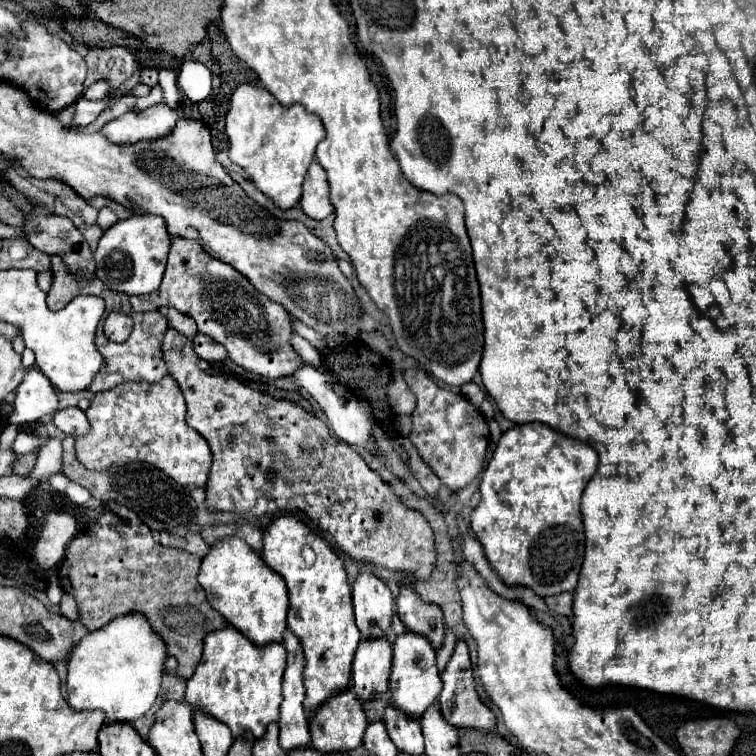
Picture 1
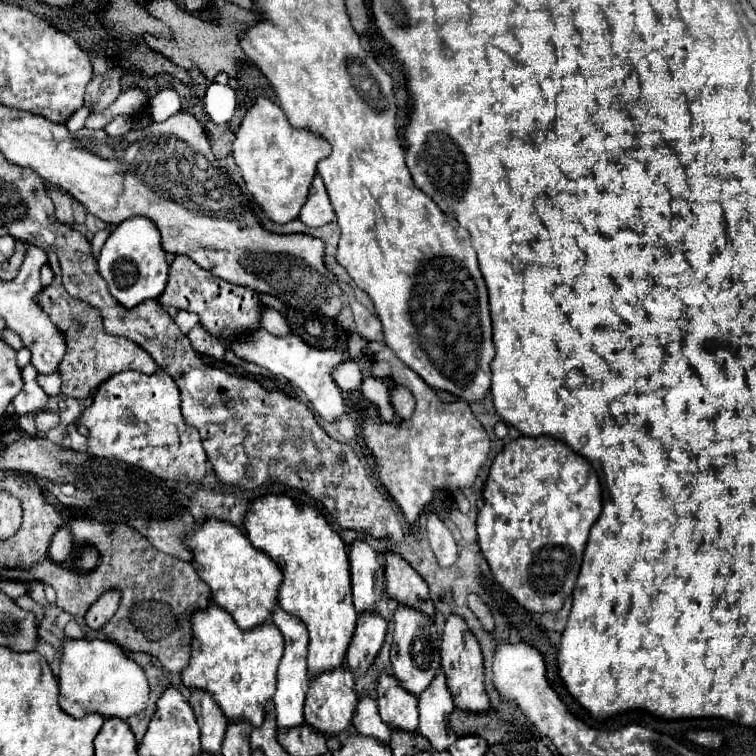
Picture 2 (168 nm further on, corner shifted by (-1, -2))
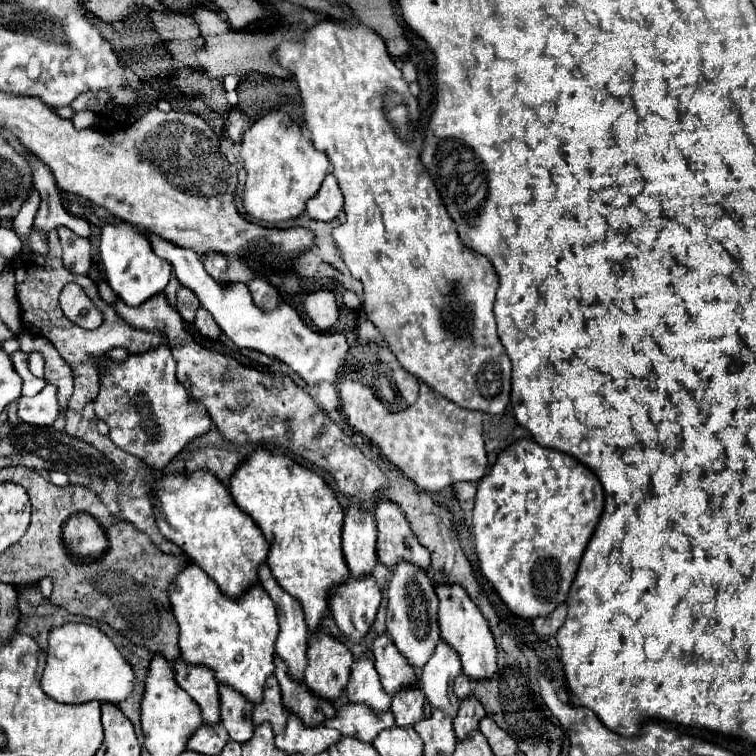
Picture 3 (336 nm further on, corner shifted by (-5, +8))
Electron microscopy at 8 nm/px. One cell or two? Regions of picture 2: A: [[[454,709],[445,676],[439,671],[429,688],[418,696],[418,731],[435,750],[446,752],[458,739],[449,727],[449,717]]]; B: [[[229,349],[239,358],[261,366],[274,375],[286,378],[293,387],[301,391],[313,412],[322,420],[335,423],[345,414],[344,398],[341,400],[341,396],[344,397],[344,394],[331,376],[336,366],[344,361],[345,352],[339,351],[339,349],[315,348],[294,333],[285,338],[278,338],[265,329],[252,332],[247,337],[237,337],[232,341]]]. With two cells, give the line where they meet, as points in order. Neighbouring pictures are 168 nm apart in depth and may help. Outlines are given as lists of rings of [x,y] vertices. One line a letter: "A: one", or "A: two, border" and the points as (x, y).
A: one
B: one

